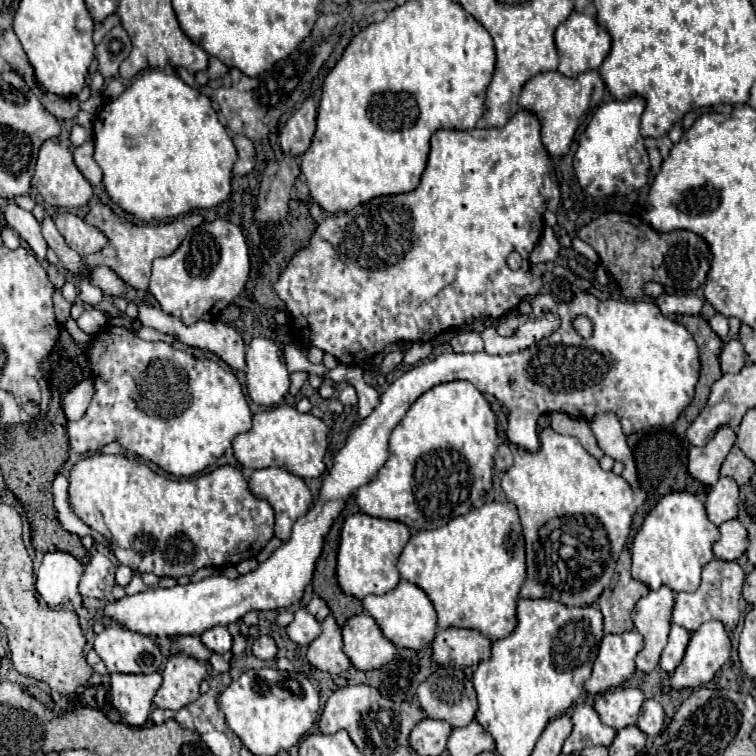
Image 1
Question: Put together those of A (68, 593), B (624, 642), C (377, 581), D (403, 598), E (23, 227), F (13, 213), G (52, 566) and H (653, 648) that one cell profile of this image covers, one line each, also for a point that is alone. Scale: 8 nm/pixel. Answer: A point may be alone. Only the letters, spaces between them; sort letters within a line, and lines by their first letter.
A G
B
C
D
E F
H

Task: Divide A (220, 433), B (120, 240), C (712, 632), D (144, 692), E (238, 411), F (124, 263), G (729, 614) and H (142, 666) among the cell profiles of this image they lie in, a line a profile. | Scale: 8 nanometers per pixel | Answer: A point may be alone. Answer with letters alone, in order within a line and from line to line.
A E
B F
C
D
G
H

